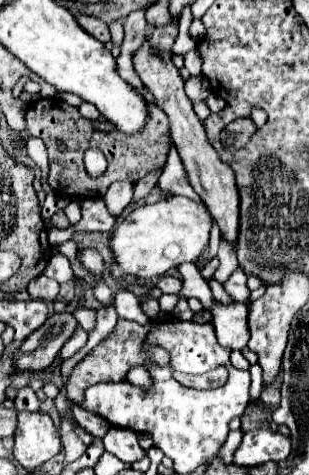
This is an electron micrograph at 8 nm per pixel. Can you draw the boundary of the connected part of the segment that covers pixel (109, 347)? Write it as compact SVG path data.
M159 312L159 318L153 318L153 322L149 320L147 324L137 324L133 320L123 320L119 318L113 332L101 340L99 346L95 346L81 362L77 362L73 374L69 376L69 384L67 384L67 398L71 402L83 402L83 390L87 386L93 386L97 382L123 382L127 380L127 372L131 366L149 366L151 356L153 356L153 366L167 366L169 364L169 354L165 348L161 346L153 346L153 348L145 348L147 342L147 334L159 326L165 320L171 320L171 312Z

